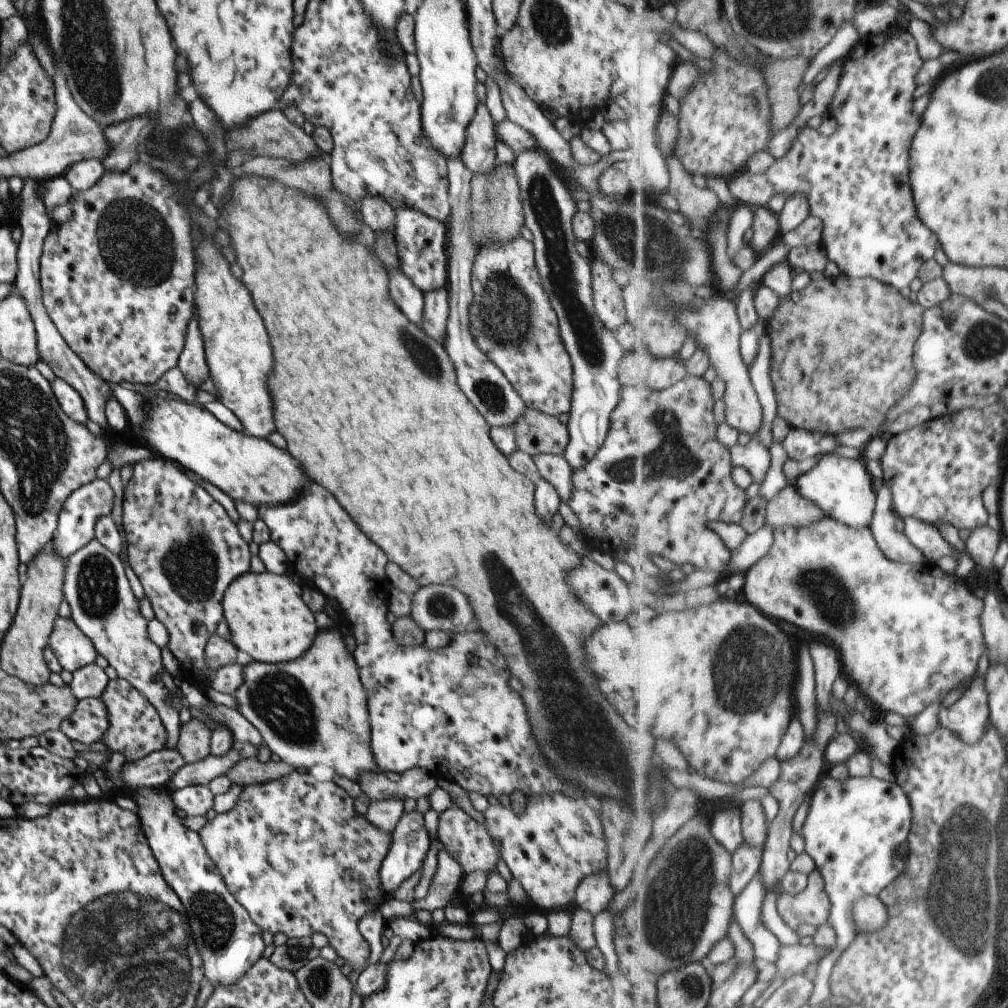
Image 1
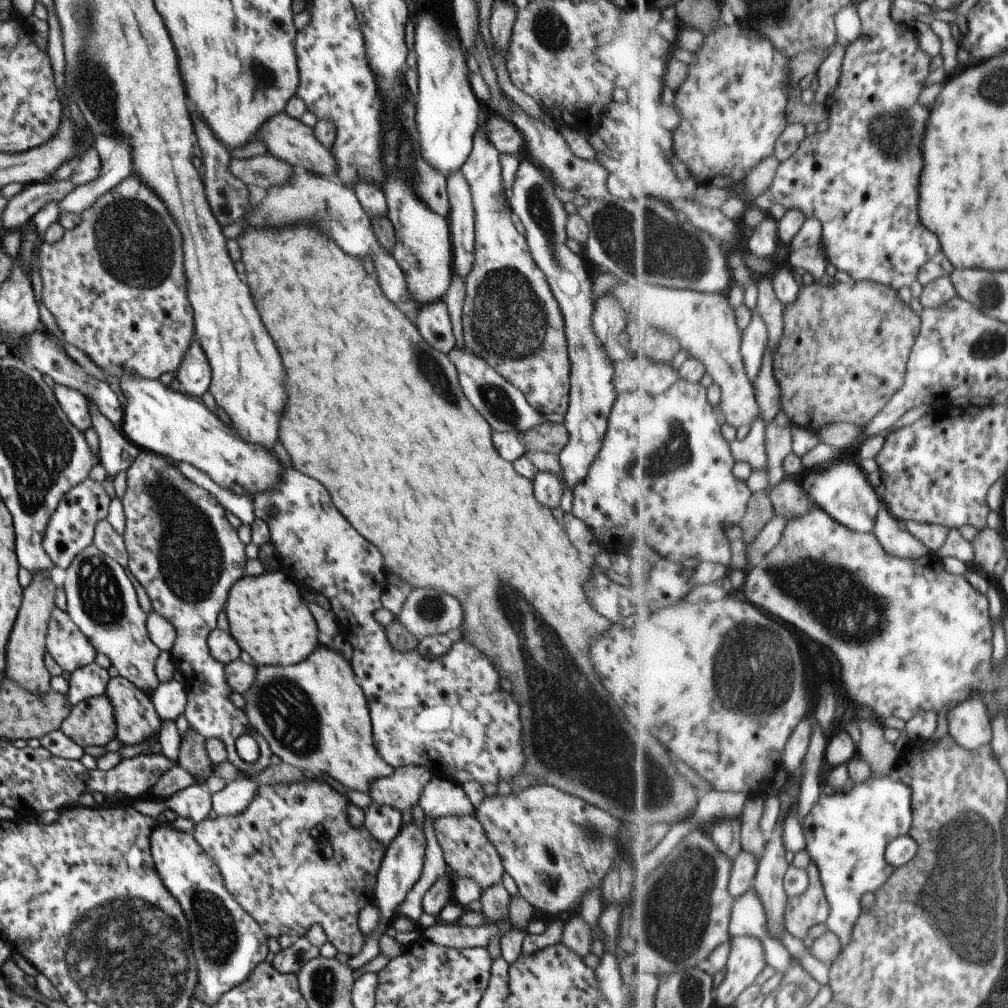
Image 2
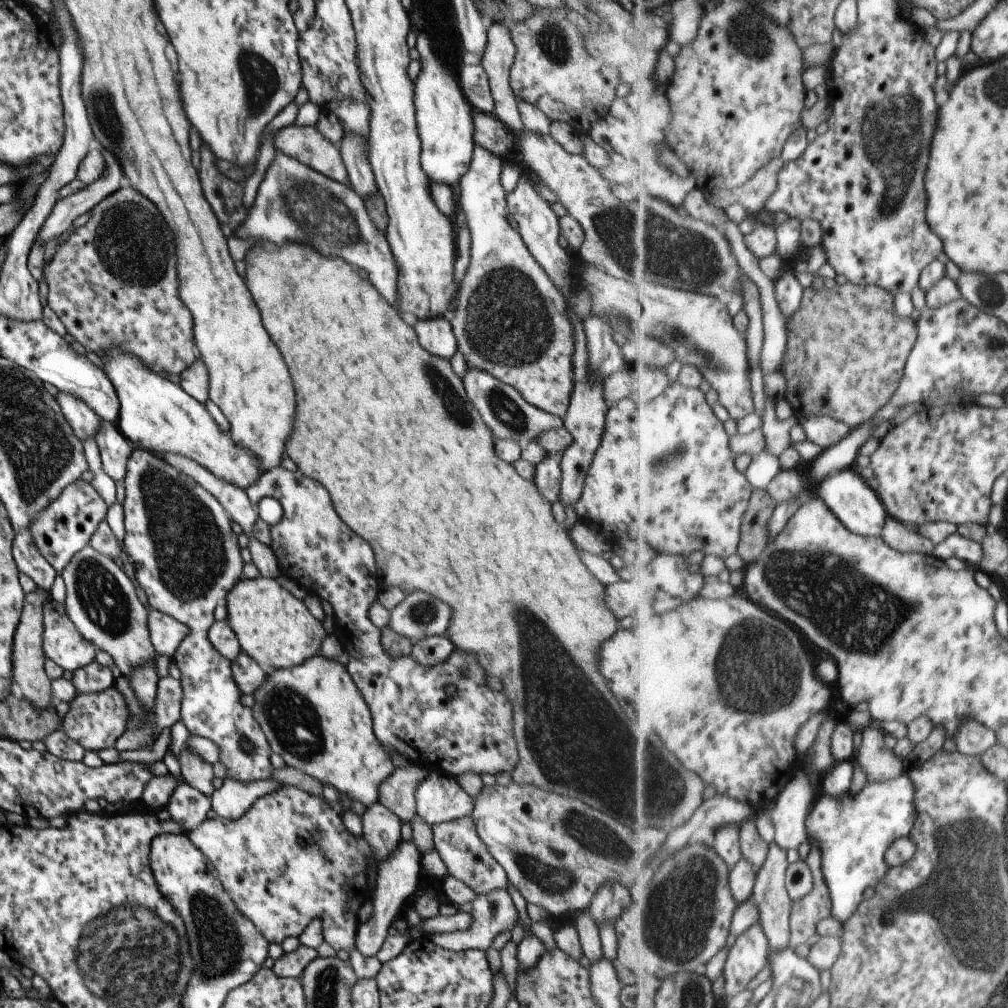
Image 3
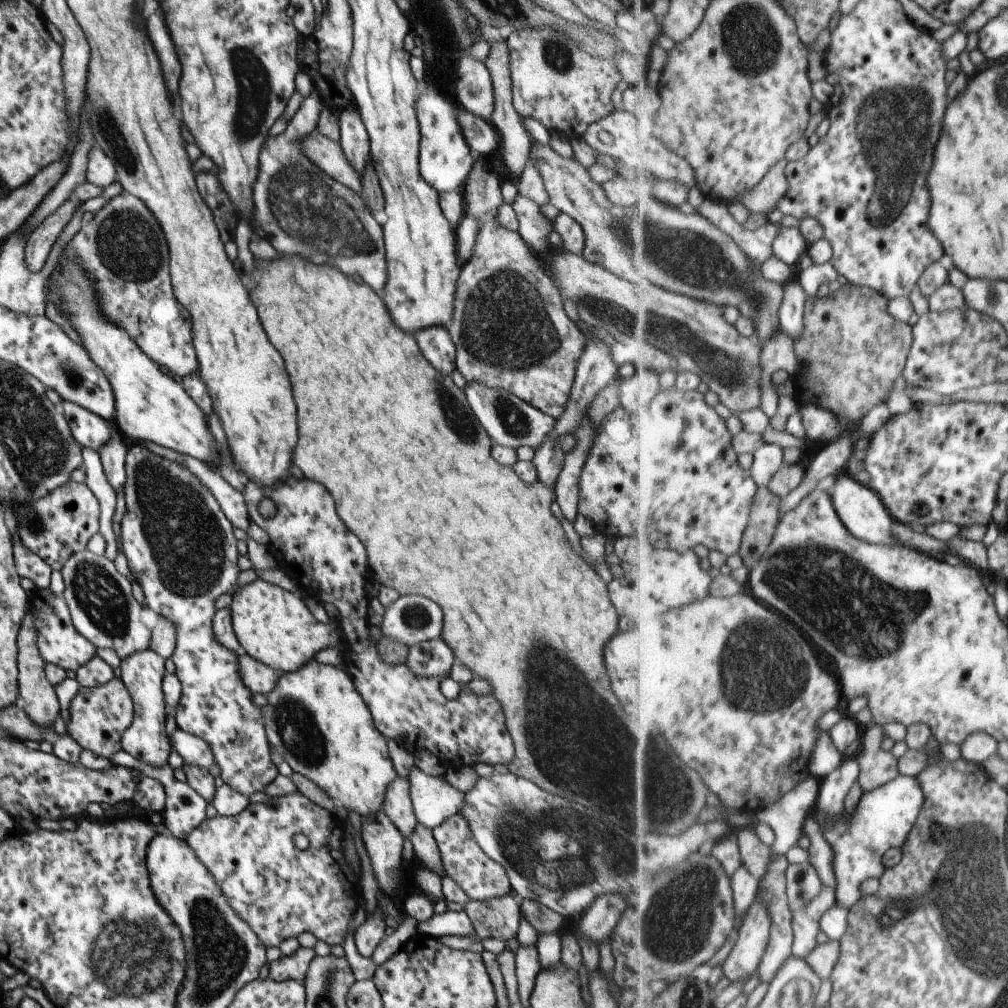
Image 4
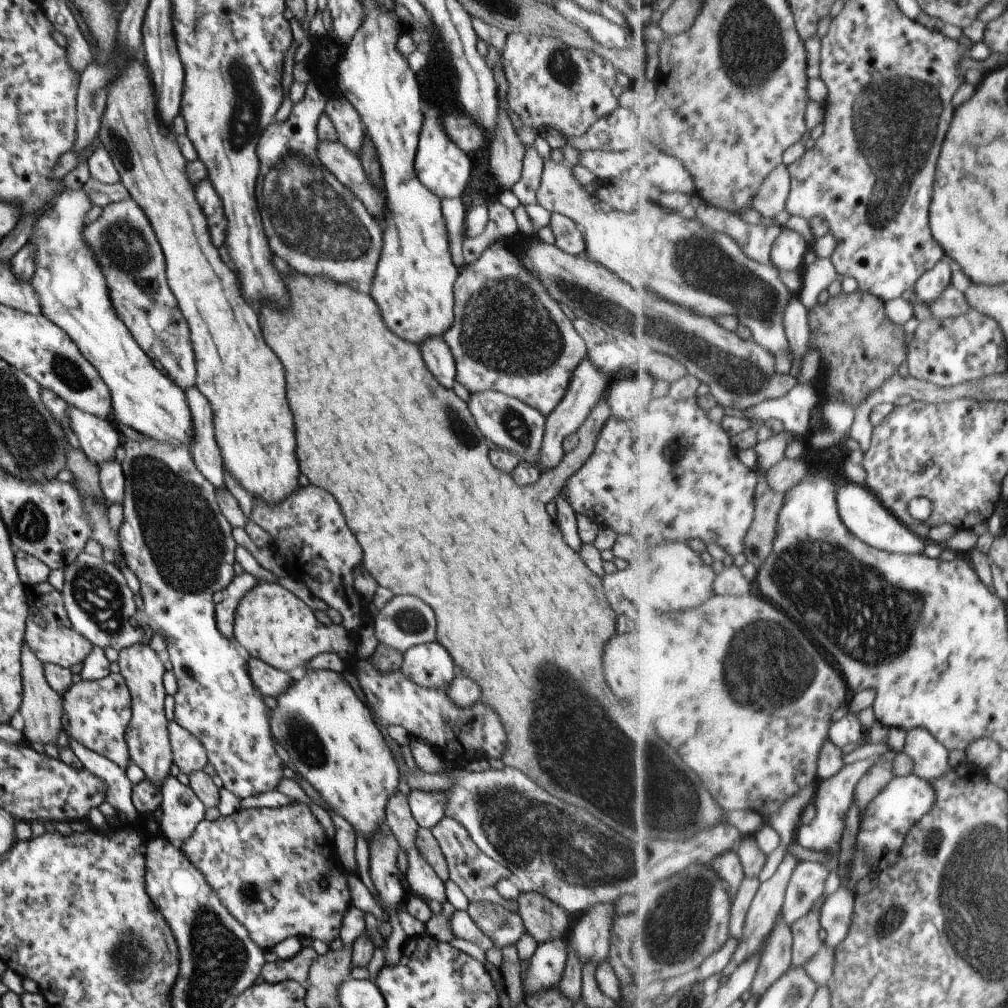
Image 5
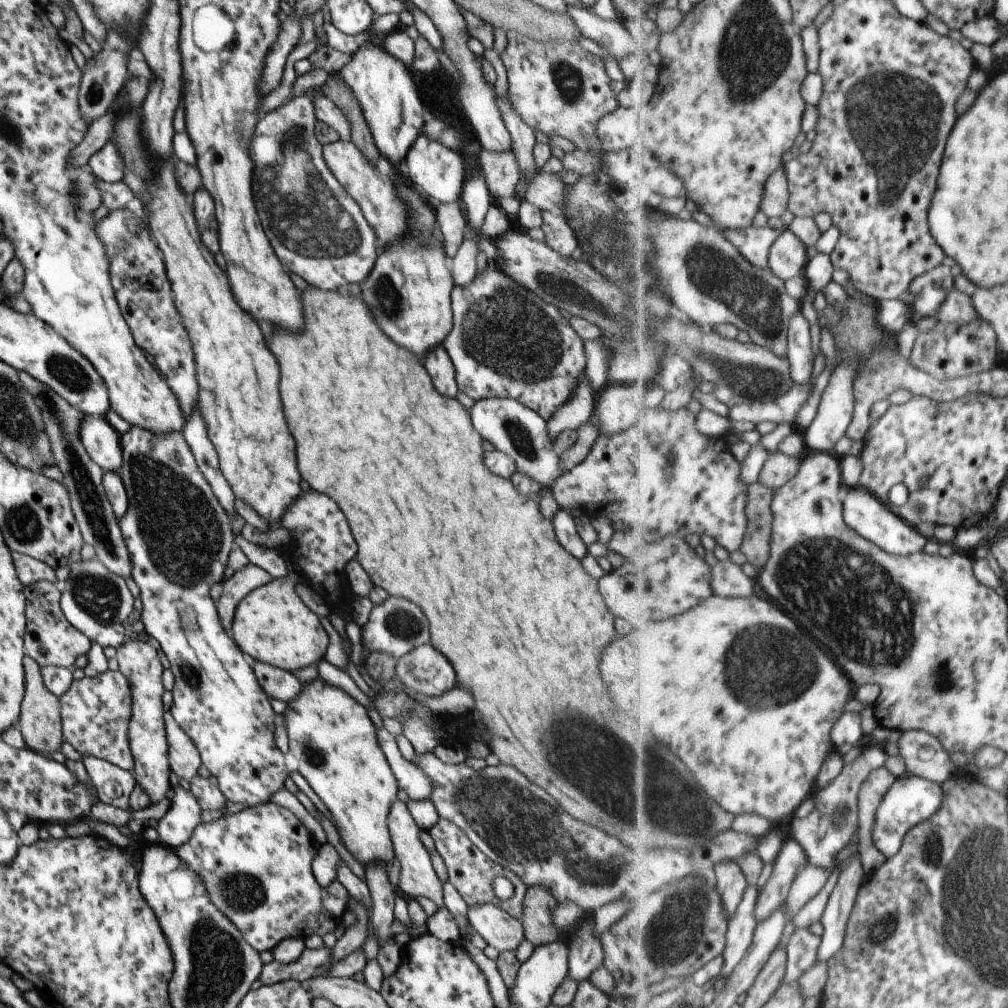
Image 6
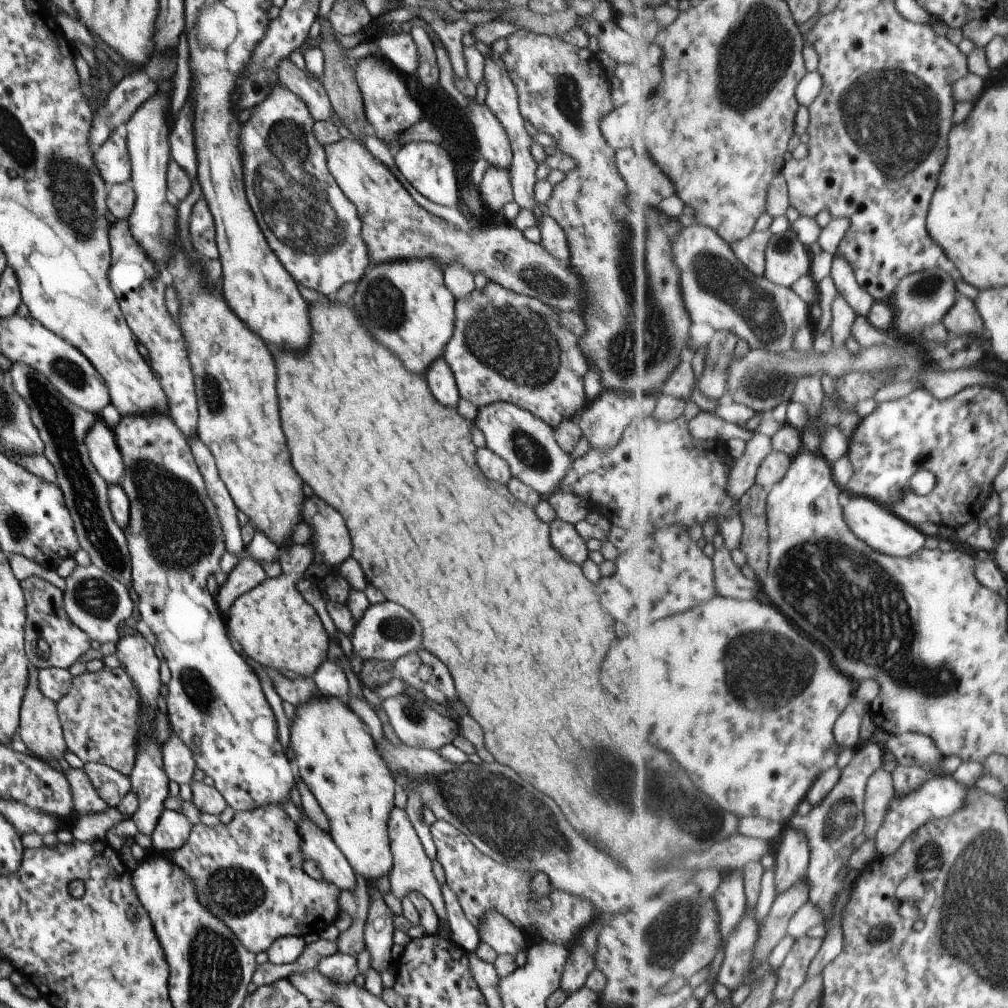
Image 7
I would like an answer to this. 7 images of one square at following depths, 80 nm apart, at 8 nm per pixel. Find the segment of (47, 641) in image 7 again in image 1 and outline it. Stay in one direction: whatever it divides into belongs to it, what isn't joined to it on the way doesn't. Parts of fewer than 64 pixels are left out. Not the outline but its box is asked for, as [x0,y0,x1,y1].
[48,617,96,672]

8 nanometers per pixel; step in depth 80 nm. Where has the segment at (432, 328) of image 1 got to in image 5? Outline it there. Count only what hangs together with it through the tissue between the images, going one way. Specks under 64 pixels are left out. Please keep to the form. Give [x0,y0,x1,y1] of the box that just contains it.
[418,335,454,389]

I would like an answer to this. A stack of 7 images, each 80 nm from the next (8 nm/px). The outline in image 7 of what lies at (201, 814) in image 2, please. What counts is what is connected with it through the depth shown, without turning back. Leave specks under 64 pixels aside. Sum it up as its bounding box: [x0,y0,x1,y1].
[150,809,193,856]

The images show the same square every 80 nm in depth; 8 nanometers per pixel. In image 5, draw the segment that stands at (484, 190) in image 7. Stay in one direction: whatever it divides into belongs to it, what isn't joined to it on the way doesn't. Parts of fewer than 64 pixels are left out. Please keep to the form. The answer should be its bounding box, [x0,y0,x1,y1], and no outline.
[487,102,526,190]

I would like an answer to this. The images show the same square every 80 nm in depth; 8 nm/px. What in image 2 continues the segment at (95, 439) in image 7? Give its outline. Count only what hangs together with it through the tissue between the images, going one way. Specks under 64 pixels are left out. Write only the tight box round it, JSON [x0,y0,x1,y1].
[52,383,90,433]

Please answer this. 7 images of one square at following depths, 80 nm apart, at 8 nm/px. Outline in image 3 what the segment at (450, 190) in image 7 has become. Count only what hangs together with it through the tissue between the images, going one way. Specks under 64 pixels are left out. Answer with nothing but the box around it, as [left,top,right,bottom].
[412,33,475,186]

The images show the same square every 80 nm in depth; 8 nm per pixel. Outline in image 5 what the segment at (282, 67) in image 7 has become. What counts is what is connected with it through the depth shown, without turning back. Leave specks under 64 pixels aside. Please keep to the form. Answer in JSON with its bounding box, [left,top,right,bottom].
[323,98,364,156]

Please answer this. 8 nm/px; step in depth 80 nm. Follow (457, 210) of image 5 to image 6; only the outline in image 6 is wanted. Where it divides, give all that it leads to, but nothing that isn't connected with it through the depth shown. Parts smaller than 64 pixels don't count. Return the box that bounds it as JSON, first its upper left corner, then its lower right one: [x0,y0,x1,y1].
[434,202,466,260]

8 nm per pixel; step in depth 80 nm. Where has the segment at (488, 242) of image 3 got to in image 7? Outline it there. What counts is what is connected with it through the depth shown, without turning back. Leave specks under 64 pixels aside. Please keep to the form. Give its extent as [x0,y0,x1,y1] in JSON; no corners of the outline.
[442,280,587,427]

